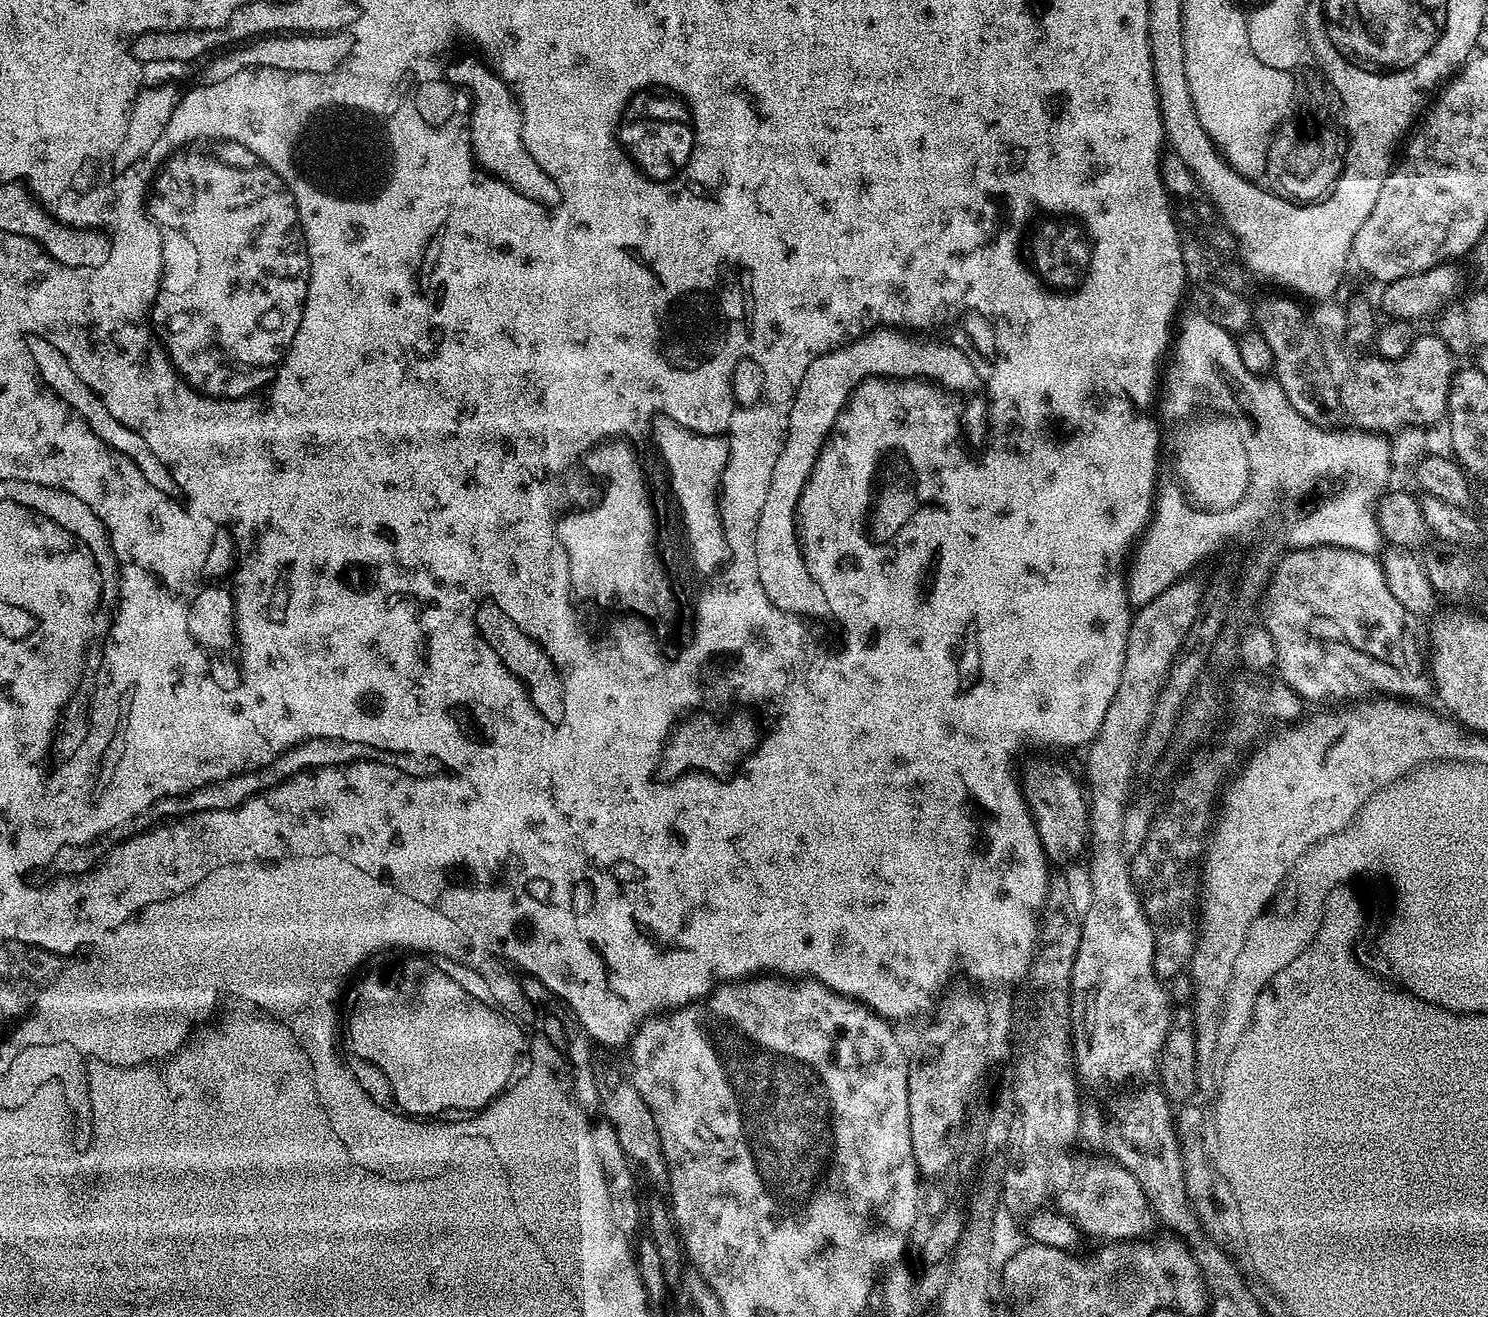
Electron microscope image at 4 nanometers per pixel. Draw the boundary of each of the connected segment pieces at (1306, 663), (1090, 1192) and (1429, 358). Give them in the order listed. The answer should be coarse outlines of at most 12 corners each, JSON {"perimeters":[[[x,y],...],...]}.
{"perimeters":[[[1283,553],[1267,619],[1305,701],[1429,695],[1381,561]],[[1115,1159],[1094,1161],[1059,1211],[1097,1242],[1147,1237],[1154,1213]],[[1417,335],[1400,360],[1364,350],[1343,405],[1380,412],[1392,434],[1445,419],[1454,355]]]}

